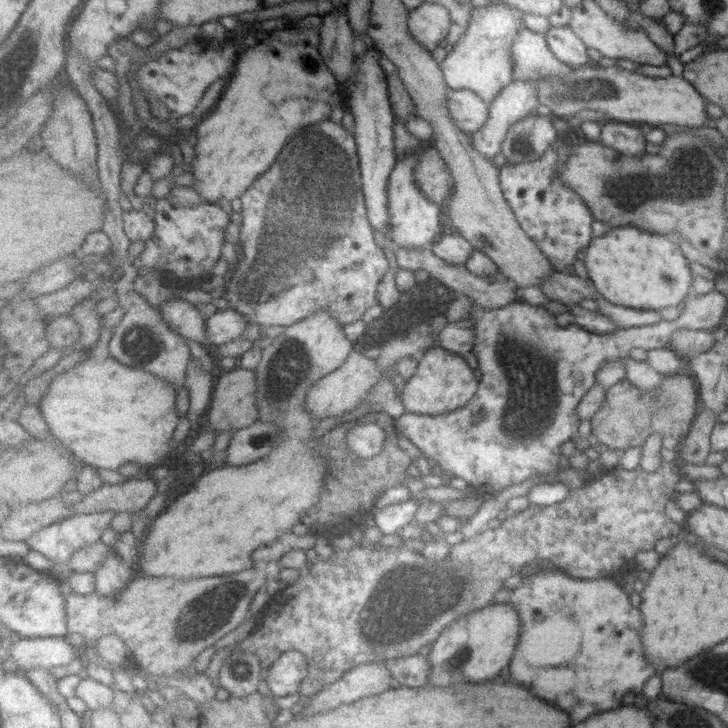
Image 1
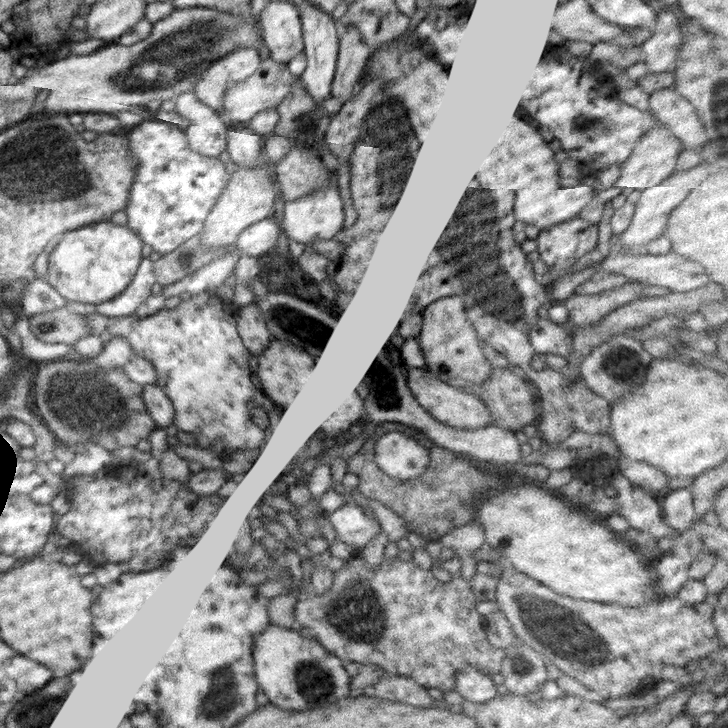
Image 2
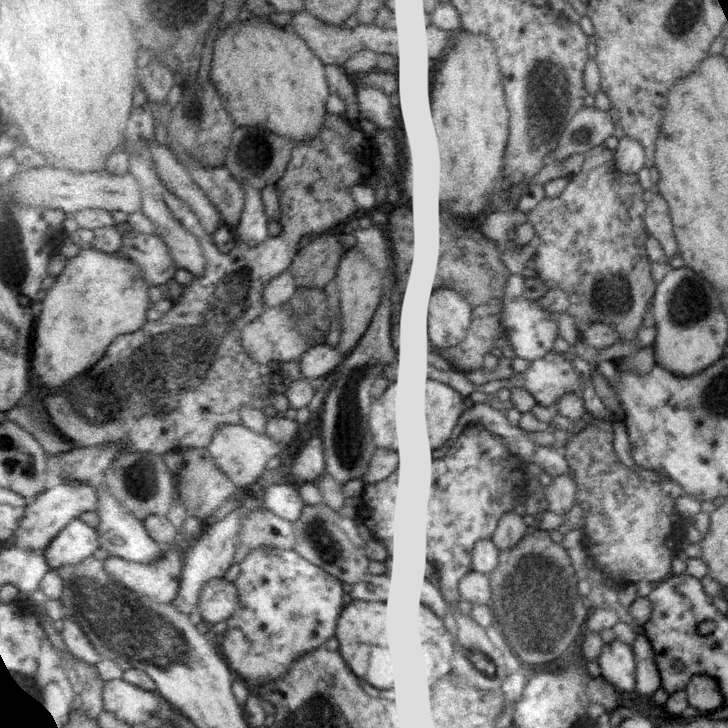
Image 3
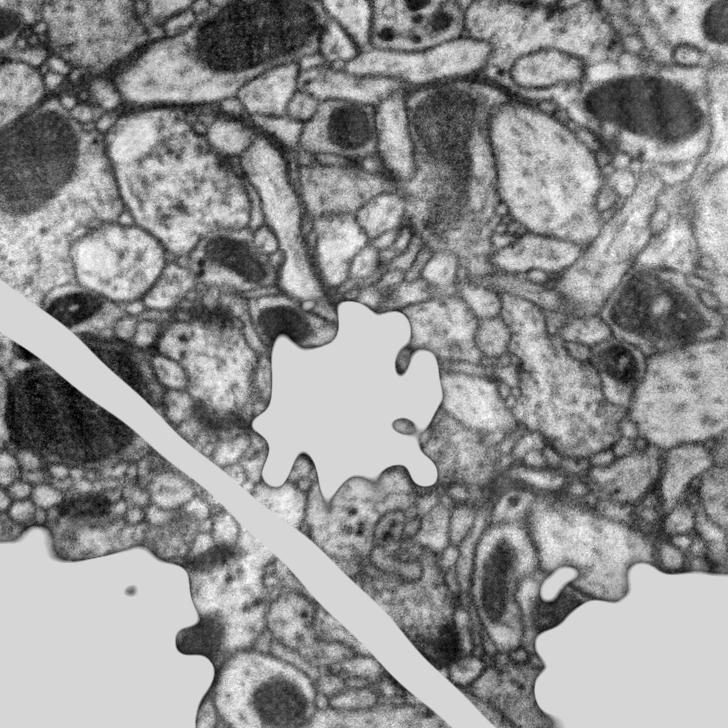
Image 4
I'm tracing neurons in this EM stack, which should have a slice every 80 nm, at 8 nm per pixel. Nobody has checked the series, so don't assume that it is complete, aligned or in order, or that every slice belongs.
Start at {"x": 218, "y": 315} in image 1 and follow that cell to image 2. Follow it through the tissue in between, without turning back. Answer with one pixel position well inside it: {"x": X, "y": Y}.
{"x": 549, "y": 338}

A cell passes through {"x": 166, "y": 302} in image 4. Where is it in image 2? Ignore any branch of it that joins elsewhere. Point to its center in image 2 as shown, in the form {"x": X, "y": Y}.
{"x": 140, "y": 290}

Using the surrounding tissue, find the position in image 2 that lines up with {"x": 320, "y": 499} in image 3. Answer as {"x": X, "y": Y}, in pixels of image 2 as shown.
{"x": 243, "y": 268}

